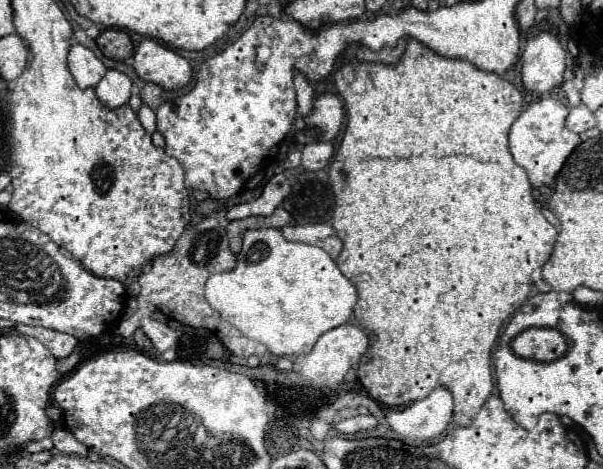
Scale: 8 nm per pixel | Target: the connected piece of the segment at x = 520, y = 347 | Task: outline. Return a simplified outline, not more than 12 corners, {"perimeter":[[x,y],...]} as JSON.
{"perimeter":[[526,328],[512,340],[518,356],[558,360],[566,338],[554,328]]}

